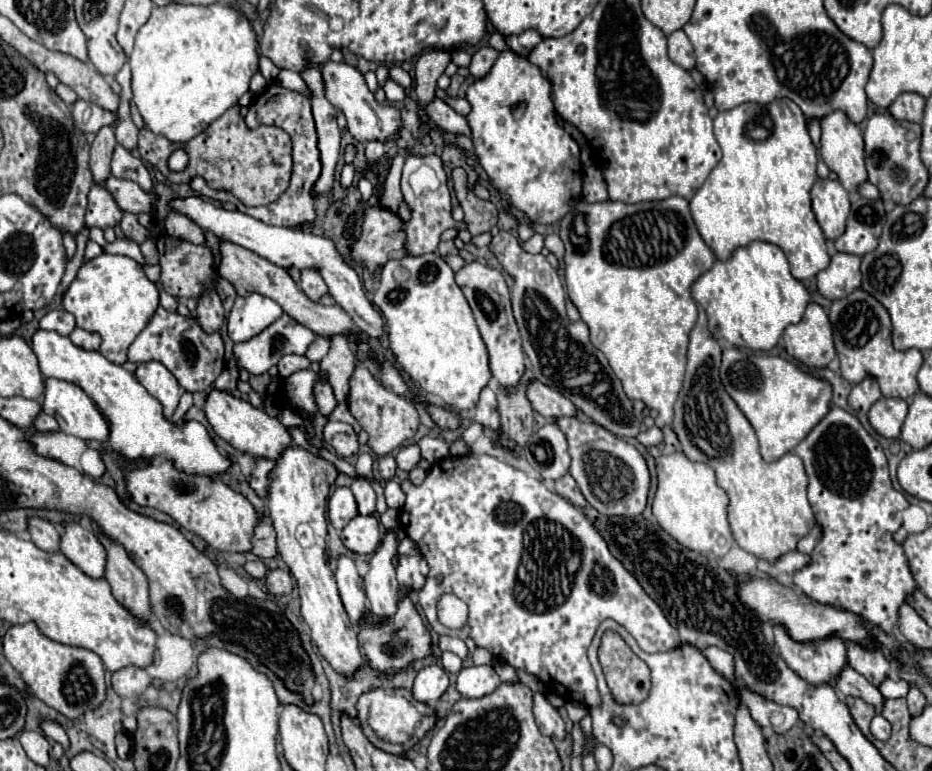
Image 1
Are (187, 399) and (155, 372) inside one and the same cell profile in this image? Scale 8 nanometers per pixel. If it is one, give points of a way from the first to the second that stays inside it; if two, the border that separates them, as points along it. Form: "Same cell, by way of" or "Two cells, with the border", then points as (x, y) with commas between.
Two cells, with the border (171, 419), (171, 416), (173, 416), (175, 410), (177, 409), (177, 406), (179, 405), (183, 392)

